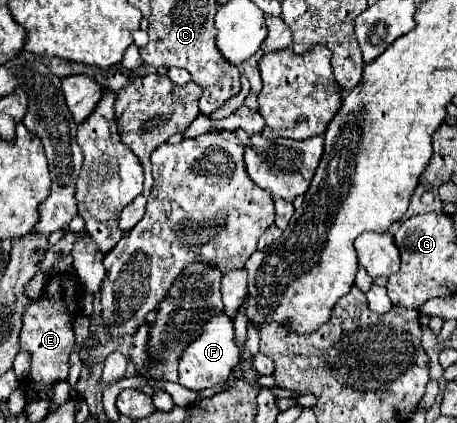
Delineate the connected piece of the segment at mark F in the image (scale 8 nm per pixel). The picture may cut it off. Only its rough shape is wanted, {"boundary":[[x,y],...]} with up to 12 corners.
{"boundary":[[216,312],[178,362],[180,384],[204,390],[240,362],[234,320]]}

